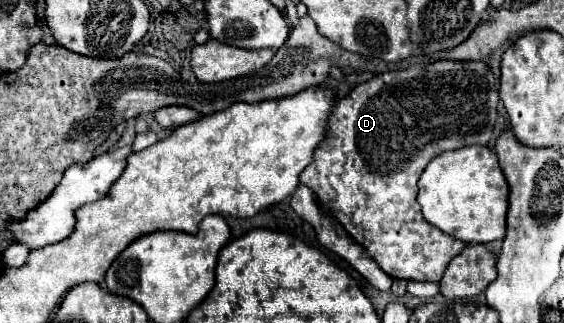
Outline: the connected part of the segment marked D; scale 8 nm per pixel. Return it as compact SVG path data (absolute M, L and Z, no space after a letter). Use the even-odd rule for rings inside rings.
M483 61L415 63L407 69L379 73L373 79L359 83L343 99L335 101L331 117L327 119L325 139L315 149L313 161L299 175L299 181L313 189L323 209L367 249L387 275L395 279L439 281L447 263L465 245L423 219L421 207L415 201L417 179L425 165L443 151L467 145L487 145L497 121L497 105L497 79L491 67Z

